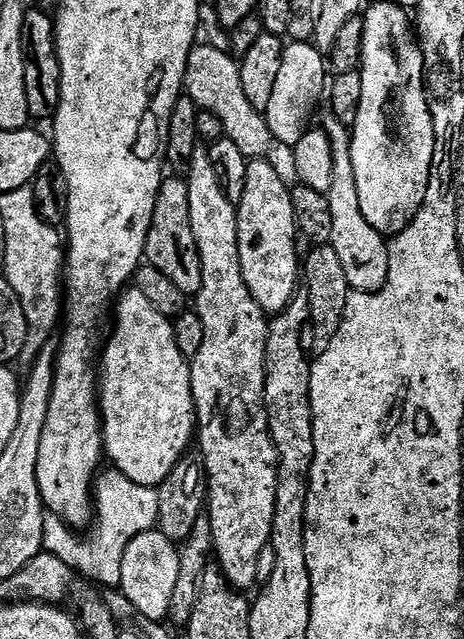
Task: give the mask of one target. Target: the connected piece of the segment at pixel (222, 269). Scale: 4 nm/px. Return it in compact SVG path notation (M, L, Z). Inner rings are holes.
M199 152L190 165L188 175L190 187L188 188L188 212L192 216L192 236L196 236L196 248L200 252L200 268L202 269L202 287L196 295L196 313L204 324L204 345L200 352L190 362L190 379L192 380L192 396L194 397L194 412L196 415L196 446L202 449L200 461L206 471L208 483L208 513L212 524L212 536L214 537L214 554L217 565L223 576L233 584L239 592L249 591L250 585L258 582L258 561L260 560L260 548L264 548L270 540L272 532L272 520L276 512L276 488L278 487L278 453L274 447L274 441L270 435L270 425L266 415L266 341L270 331L270 323L266 311L256 304L252 292L248 292L248 284L244 284L244 276L240 268L240 248L238 247L238 211L235 203L228 200L220 180L216 176L216 168L212 168L212 160L209 153Z

